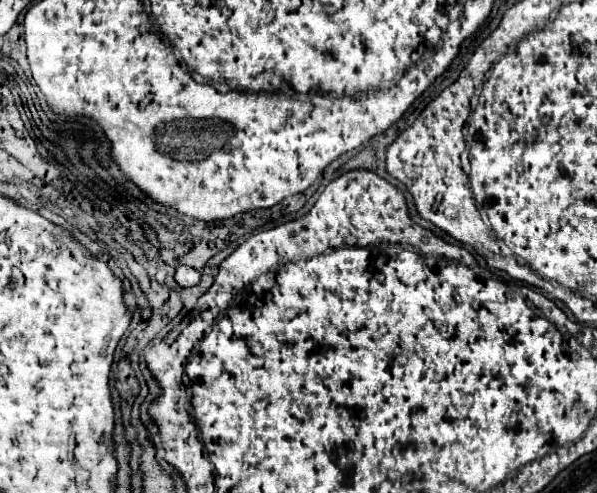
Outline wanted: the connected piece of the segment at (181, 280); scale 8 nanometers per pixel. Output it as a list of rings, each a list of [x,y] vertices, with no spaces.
[[[181,265],[181,267],[175,269],[175,281],[177,281],[179,287],[193,287],[199,279],[201,279],[199,269],[193,269],[193,267],[187,267],[187,265]]]

